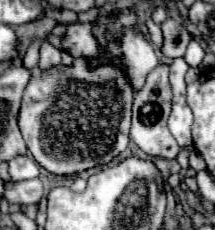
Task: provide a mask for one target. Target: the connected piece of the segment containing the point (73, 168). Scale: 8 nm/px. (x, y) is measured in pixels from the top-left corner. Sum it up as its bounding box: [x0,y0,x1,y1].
[19,58,133,176]

